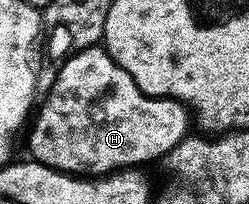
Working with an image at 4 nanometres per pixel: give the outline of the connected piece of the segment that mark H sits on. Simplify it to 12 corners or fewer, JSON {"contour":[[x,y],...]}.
{"contour":[[104,47],[73,54],[28,155],[71,176],[168,157],[190,109]]}

